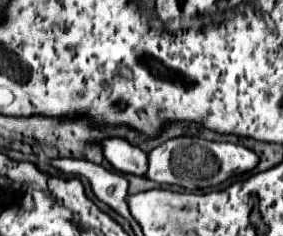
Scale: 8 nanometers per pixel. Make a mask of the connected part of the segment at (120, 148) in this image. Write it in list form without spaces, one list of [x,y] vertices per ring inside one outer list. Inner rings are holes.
[[[103,138],[97,142],[103,150],[105,160],[123,174],[135,174],[135,176],[143,176],[145,168],[147,168],[147,154],[129,144],[123,138]]]

